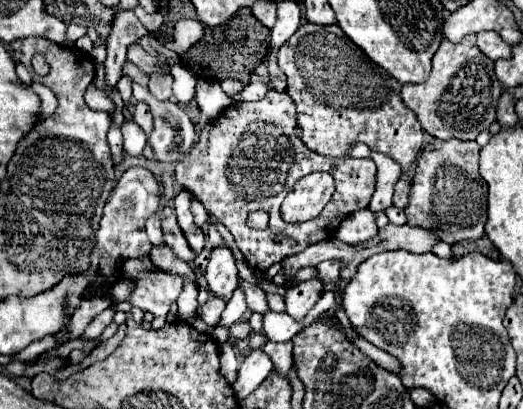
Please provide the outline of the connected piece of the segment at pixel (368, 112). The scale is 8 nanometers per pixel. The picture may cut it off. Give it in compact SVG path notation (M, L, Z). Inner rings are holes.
M305 22L299 30L279 48L279 70L287 76L287 94L291 94L297 104L297 124L303 128L301 140L309 150L331 158L347 158L349 146L363 142L371 150L381 152L393 158L401 166L401 178L395 184L395 206L405 208L409 204L409 168L417 160L417 154L423 146L423 128L417 122L413 110L409 110L401 100L401 84L395 82L393 76L387 74L381 66L377 66L361 48L357 48L345 32L337 24L319 26L313 22Z

